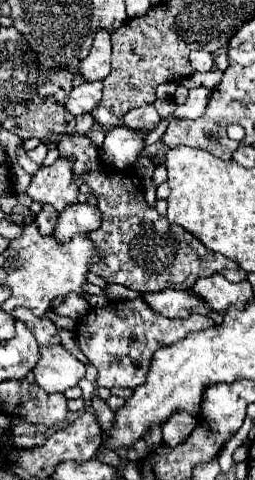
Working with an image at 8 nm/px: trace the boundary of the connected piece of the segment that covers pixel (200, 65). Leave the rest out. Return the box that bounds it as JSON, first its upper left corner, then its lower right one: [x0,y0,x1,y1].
[189,51,215,71]

